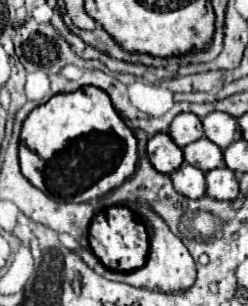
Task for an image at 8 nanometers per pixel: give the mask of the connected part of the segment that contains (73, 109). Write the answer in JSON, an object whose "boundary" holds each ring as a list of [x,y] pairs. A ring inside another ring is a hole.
{"boundary":[[[83,86],[75,92],[55,94],[49,102],[31,110],[23,122],[21,144],[19,144],[19,162],[23,176],[49,194],[53,200],[61,202],[89,202],[107,194],[109,190],[123,184],[137,166],[137,138],[133,130],[127,128],[125,120],[113,108],[111,98],[95,86]]]}

